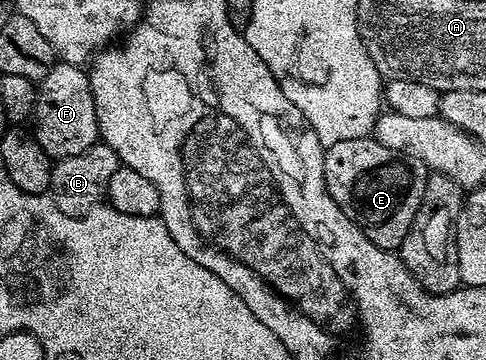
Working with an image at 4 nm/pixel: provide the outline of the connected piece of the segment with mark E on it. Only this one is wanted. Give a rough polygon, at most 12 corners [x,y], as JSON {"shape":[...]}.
{"shape":[[378,139],[325,148],[327,193],[396,252],[423,201],[425,163]]}

